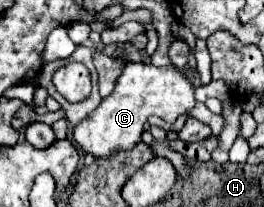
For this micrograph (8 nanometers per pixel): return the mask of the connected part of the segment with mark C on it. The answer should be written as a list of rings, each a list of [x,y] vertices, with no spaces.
[[[127,62],[123,74],[115,82],[115,90],[73,128],[73,142],[95,158],[107,158],[137,146],[149,116],[161,116],[173,124],[181,114],[195,106],[193,88],[175,66],[155,68],[153,64]]]

